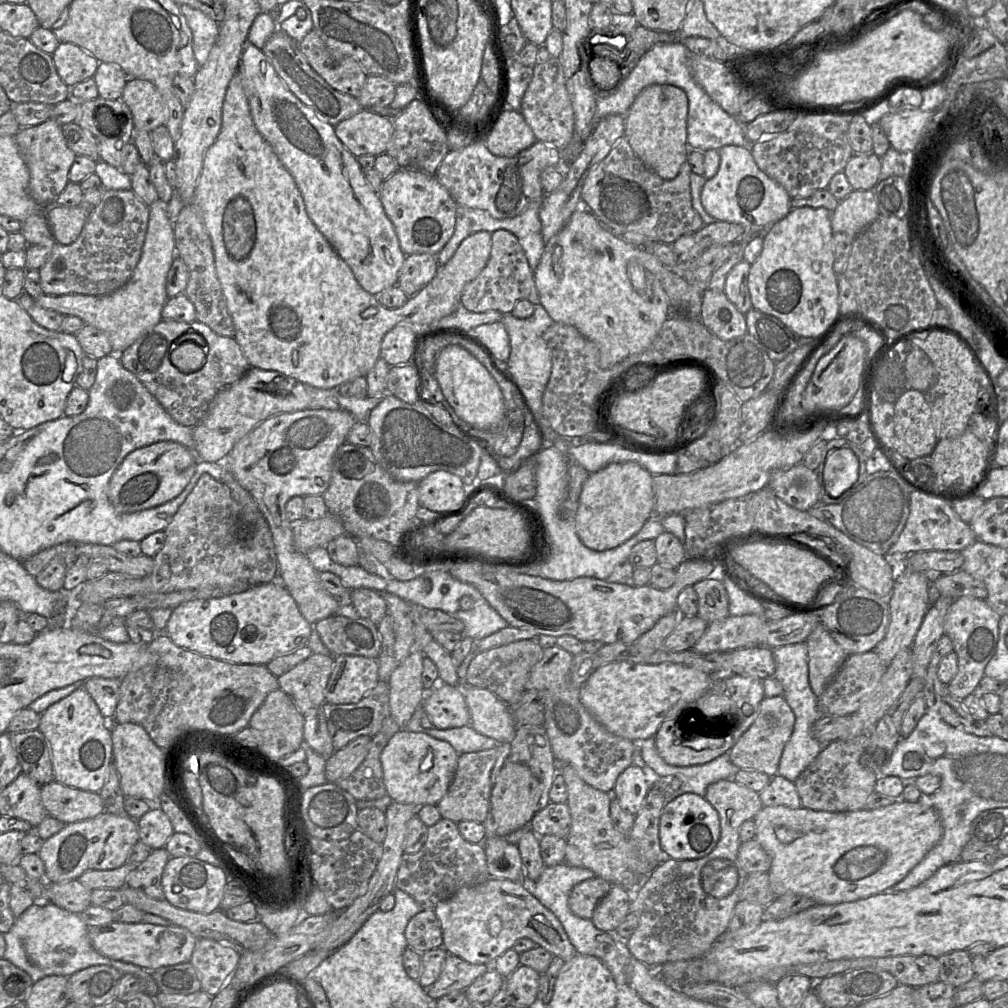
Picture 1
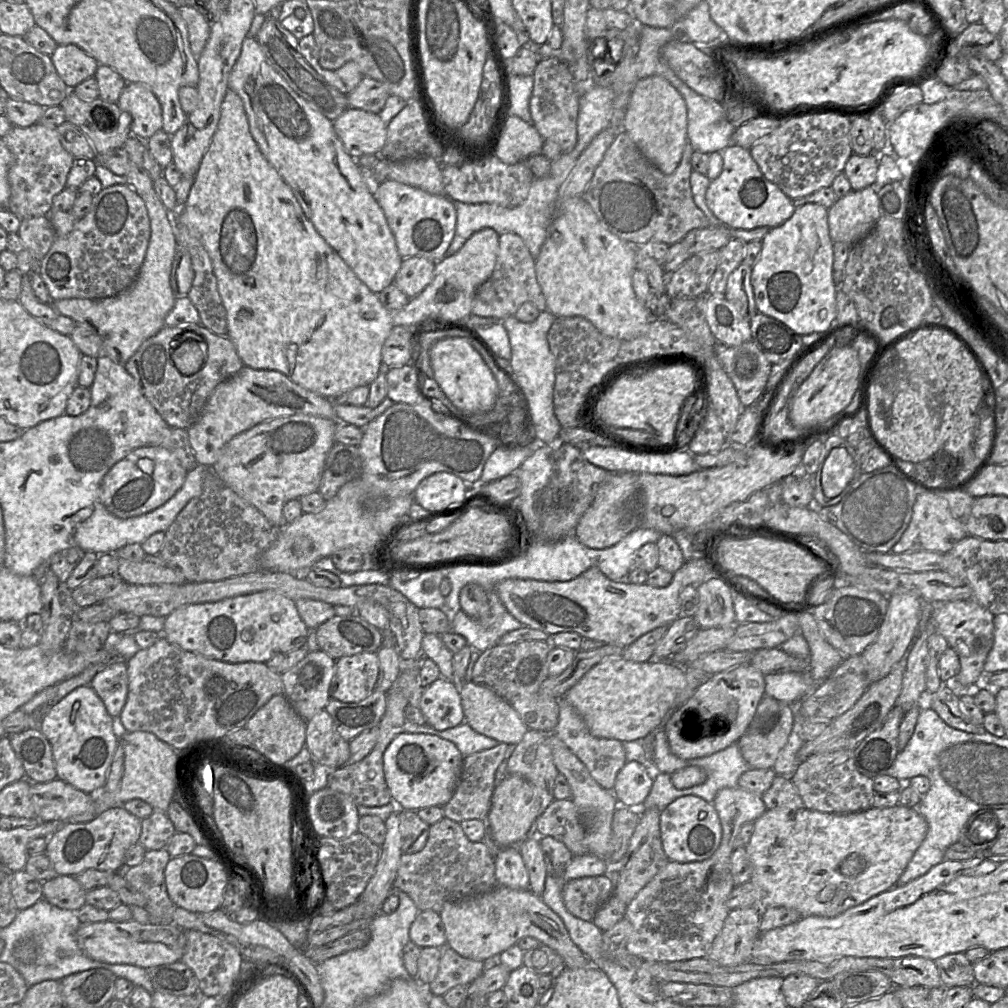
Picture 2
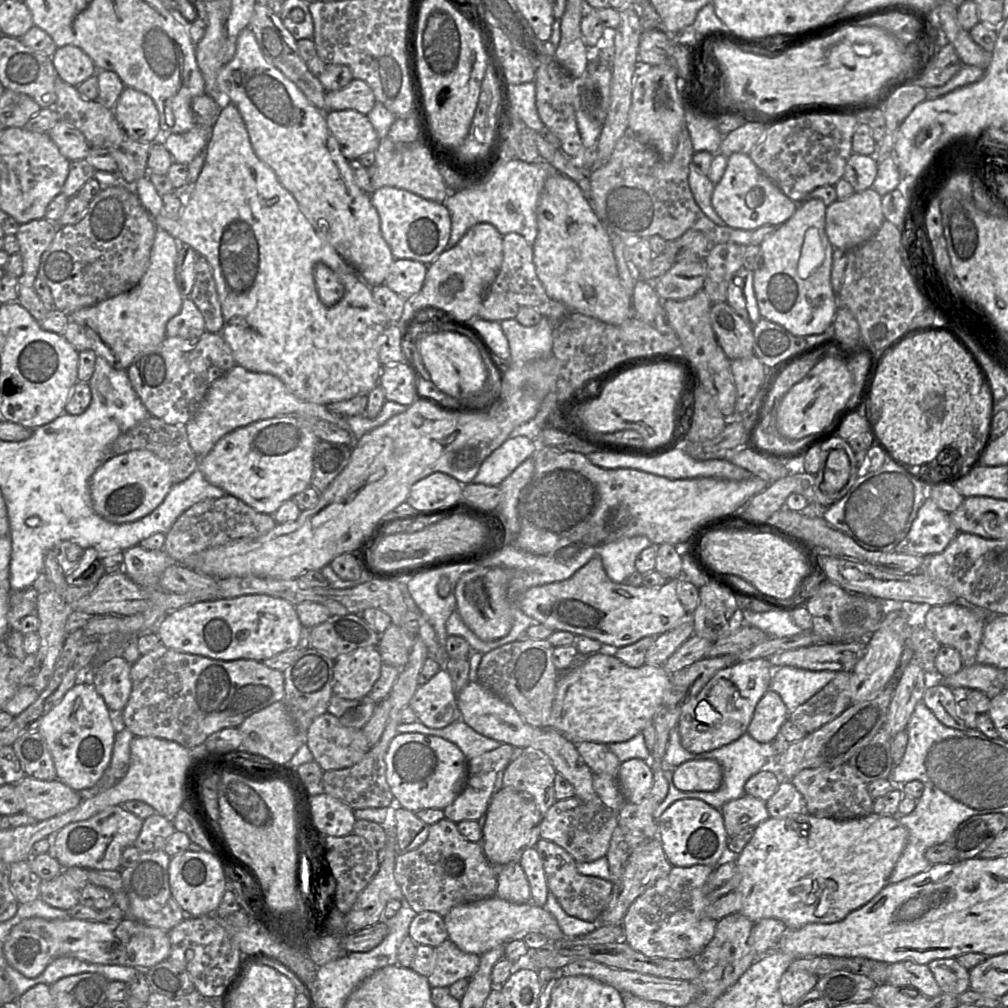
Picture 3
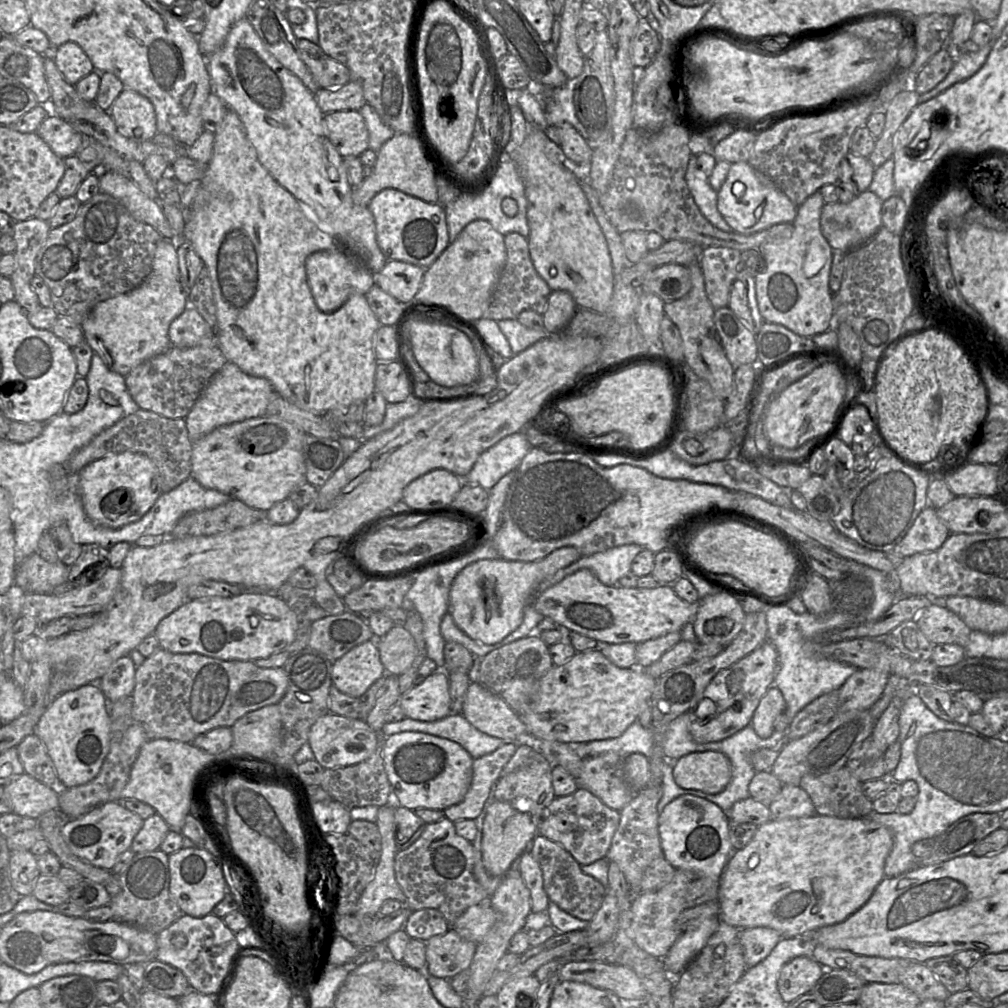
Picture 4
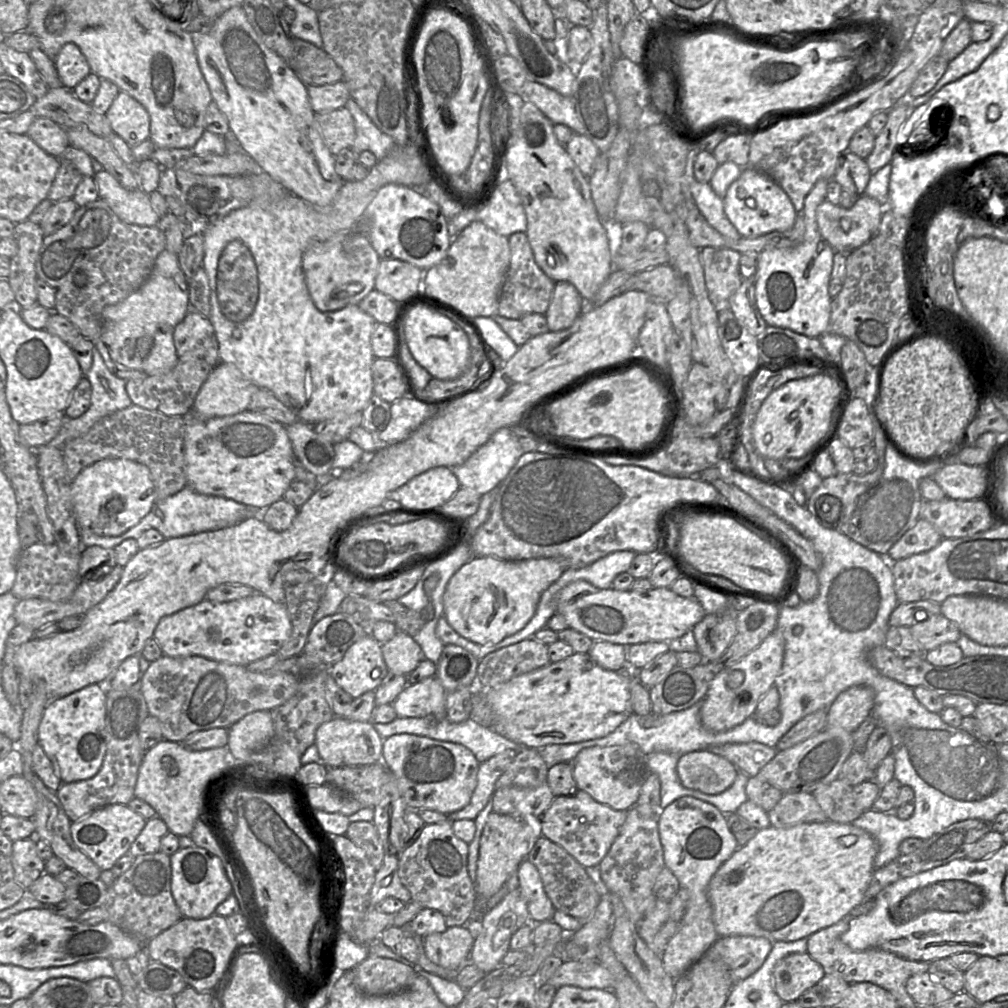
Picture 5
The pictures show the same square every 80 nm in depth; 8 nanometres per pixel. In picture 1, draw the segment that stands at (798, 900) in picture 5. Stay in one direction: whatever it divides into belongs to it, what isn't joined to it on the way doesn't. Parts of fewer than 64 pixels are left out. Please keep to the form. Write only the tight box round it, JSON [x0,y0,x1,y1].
[752,798,943,905]

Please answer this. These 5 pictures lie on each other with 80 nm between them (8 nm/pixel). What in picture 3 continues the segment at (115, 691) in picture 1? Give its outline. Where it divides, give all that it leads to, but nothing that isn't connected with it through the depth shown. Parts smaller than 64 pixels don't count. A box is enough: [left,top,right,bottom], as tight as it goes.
[90,656,132,710]

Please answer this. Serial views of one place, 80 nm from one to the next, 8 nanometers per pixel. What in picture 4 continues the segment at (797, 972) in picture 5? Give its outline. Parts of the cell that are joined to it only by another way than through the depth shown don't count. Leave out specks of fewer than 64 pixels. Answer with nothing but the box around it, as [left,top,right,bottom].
[778,956,825,1004]

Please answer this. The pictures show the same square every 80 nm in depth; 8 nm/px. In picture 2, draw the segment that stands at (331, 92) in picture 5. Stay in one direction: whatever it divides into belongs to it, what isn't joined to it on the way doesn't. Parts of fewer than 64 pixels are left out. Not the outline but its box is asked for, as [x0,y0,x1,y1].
[347,77,390,114]

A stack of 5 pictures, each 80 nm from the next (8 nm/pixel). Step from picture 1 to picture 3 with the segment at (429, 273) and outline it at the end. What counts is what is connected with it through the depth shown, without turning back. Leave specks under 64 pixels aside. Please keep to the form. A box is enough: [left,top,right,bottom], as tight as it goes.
[384,259,427,301]

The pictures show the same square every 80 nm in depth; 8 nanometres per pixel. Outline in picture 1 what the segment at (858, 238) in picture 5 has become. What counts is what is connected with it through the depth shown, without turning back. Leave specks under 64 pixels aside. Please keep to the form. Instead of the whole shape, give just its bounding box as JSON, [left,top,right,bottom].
[831,190,879,235]

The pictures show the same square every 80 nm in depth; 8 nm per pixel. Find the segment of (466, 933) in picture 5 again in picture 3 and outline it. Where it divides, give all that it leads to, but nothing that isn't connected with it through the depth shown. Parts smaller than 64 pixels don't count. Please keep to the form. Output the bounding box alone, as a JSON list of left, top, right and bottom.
[428,939,480,988]

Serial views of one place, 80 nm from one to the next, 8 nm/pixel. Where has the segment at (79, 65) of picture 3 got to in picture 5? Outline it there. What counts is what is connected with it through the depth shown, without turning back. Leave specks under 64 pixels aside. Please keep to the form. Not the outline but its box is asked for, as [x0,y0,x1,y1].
[54,43,91,89]

